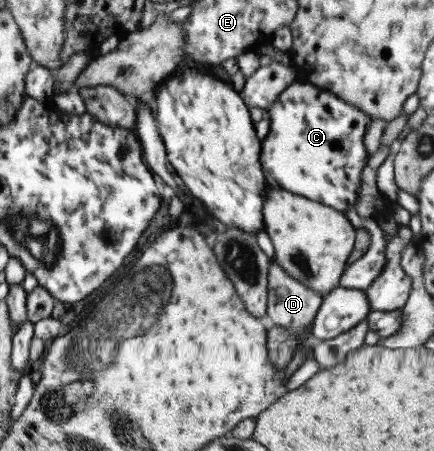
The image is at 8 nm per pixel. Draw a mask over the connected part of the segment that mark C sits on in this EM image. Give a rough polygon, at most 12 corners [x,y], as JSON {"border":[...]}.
{"border":[[297,81],[265,110],[270,182],[354,209],[370,119]]}

